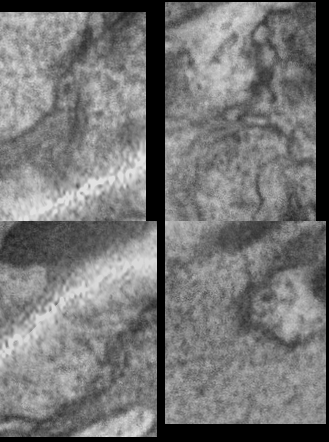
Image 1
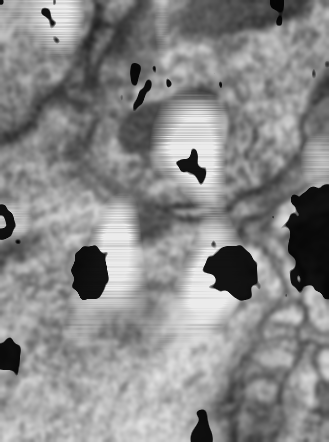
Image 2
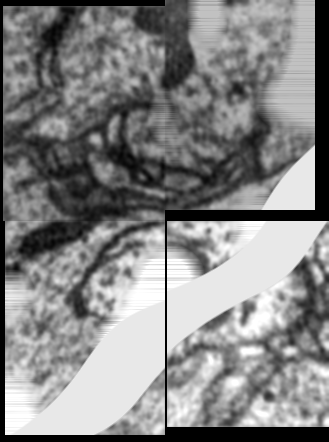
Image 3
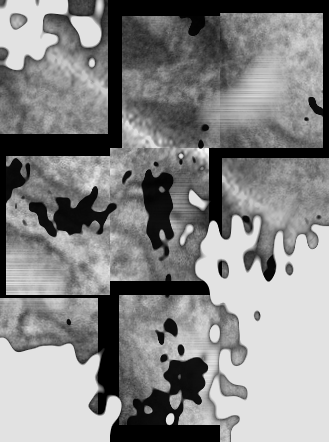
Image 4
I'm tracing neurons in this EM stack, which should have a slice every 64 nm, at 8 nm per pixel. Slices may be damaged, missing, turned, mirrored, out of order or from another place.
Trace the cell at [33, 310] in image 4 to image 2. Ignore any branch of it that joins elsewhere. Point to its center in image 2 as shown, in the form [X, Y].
[289, 314]

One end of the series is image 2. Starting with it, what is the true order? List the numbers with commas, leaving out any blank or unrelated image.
2, 4, 1, 3

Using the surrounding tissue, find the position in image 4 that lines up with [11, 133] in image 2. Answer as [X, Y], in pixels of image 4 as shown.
[298, 138]

